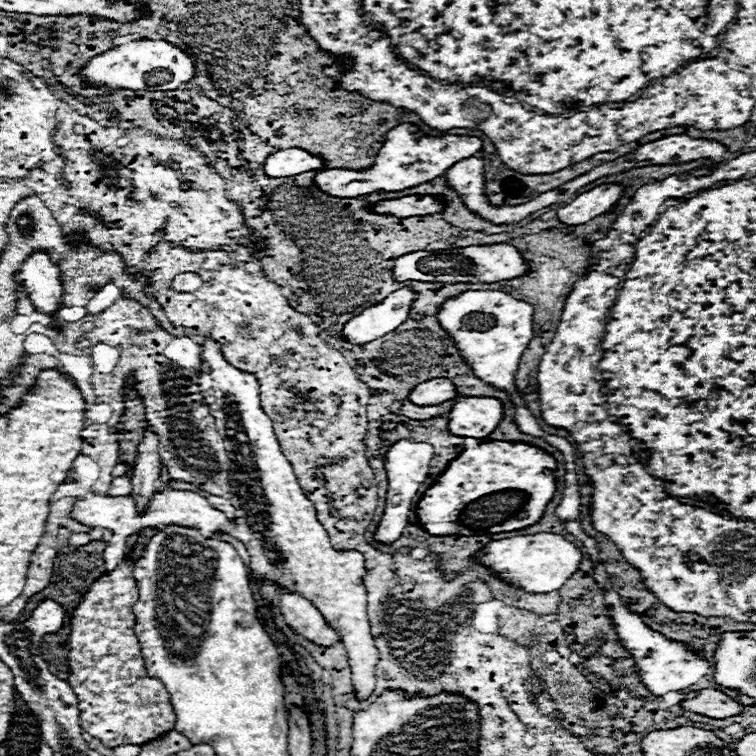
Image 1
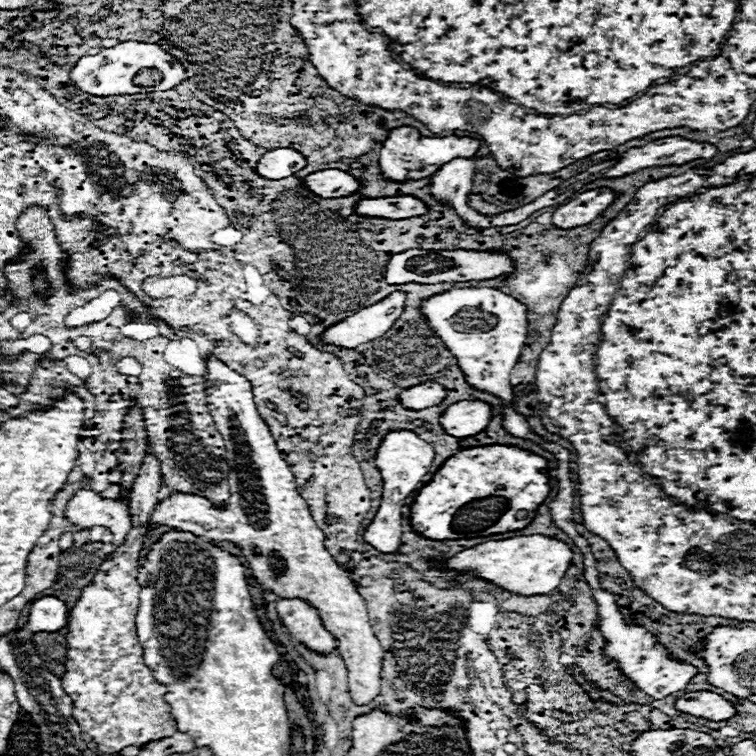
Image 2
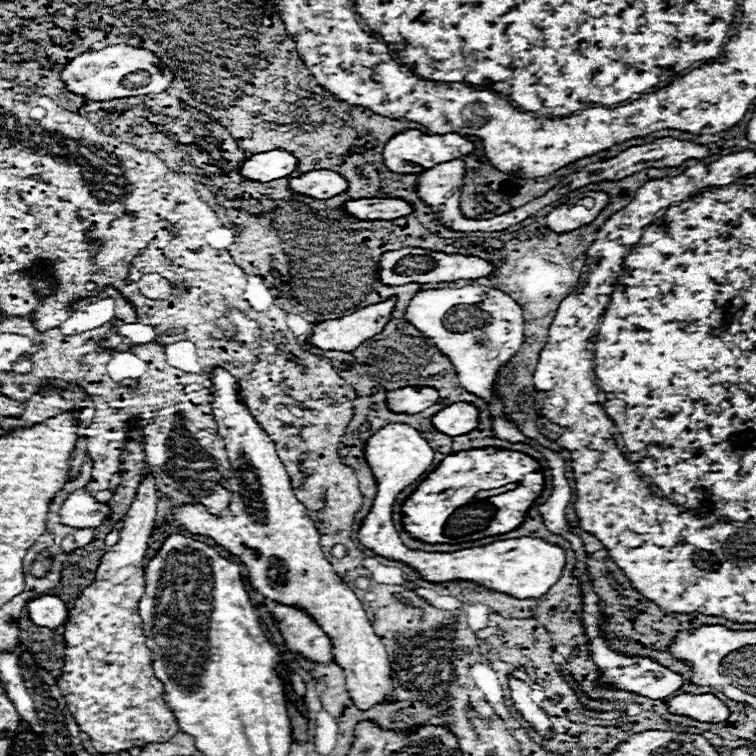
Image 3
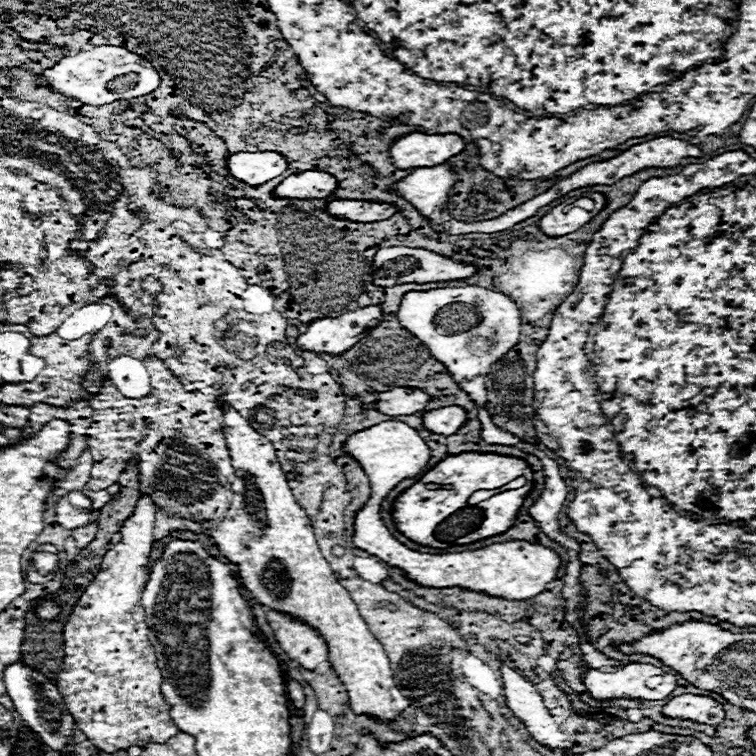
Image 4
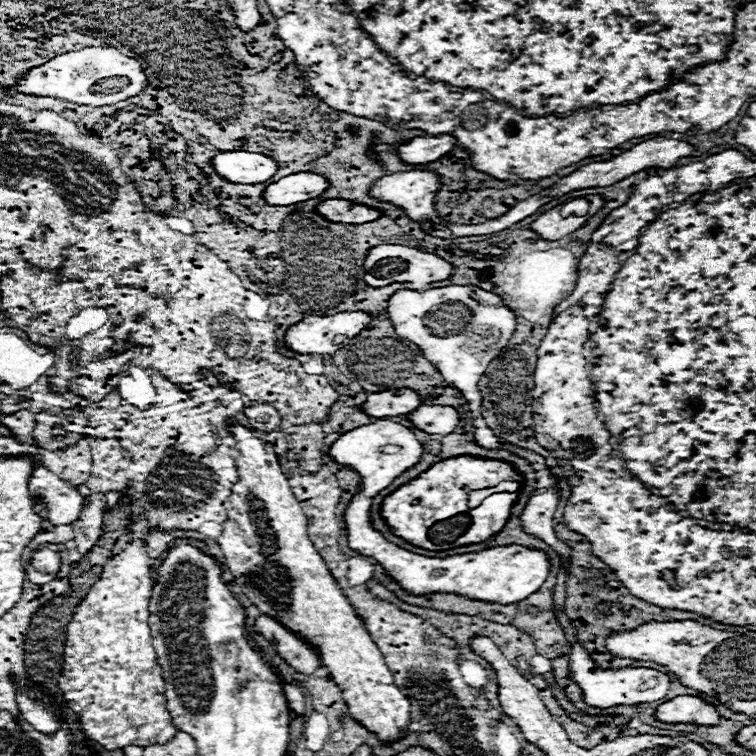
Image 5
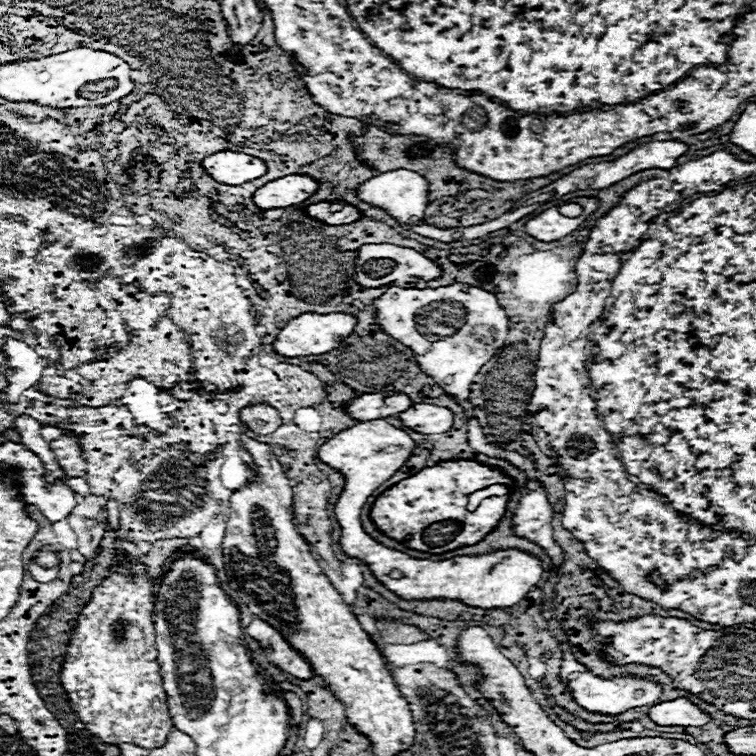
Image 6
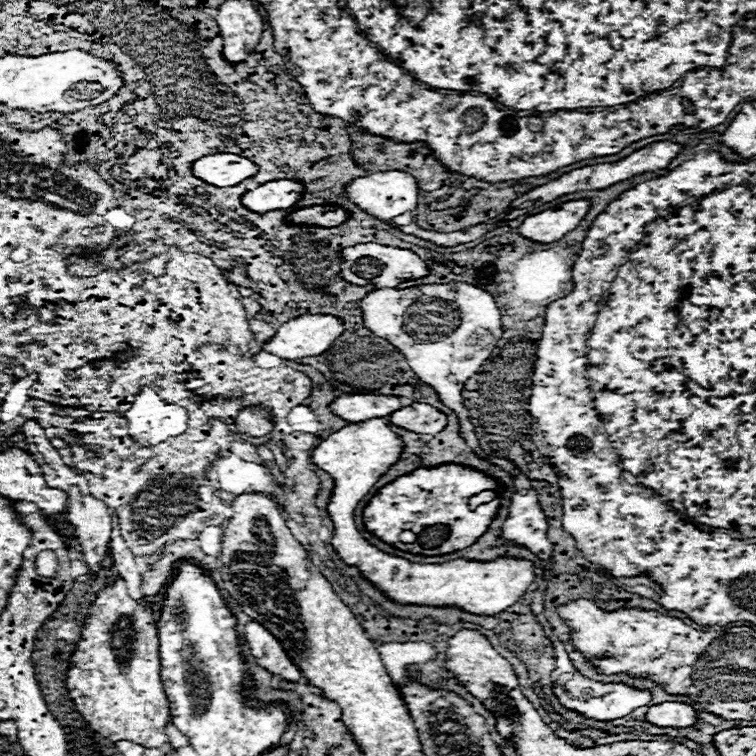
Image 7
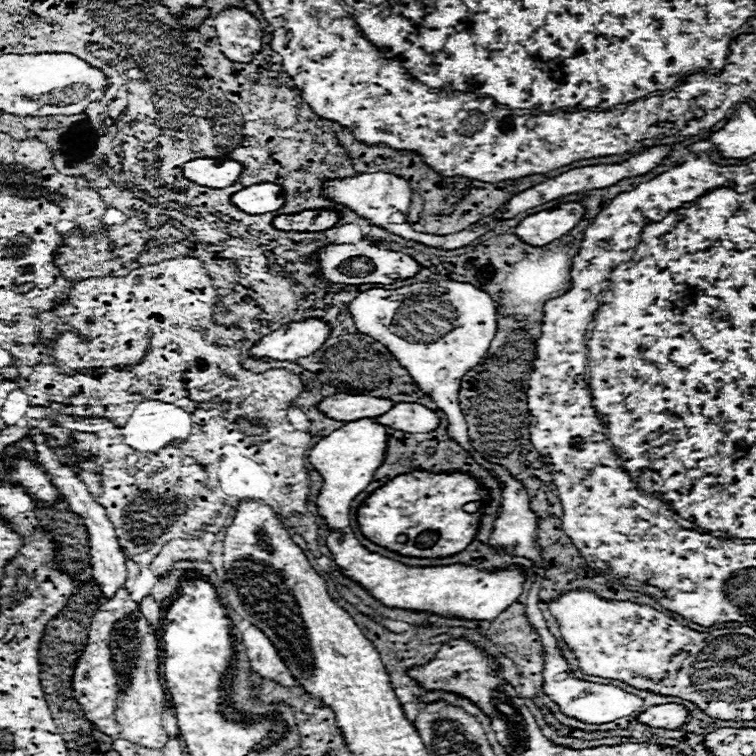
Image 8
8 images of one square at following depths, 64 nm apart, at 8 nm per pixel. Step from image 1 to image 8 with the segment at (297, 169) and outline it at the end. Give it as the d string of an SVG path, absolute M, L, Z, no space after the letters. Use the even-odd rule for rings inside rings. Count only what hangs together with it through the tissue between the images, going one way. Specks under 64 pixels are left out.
M190 160L182 166L182 176L198 186L226 188L236 182L242 166L238 162L216 162L216 160Z

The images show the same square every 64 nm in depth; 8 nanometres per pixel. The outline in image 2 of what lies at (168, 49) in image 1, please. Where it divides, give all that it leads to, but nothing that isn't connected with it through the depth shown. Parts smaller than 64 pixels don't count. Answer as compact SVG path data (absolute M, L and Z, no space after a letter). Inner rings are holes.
M120 42L112 48L104 48L94 56L82 56L76 66L70 70L70 82L74 88L88 92L92 96L122 96L122 94L144 94L144 92L164 92L174 88L184 80L184 68L178 60L174 60L168 52L164 52L158 44L144 42ZM142 68L154 68L160 72L160 82L154 86L134 86L132 78Z

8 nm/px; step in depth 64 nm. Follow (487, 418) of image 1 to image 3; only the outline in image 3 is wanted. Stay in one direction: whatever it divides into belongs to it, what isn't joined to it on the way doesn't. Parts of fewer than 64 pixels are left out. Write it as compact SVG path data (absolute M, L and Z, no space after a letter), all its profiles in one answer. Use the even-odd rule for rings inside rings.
M450 404L432 416L432 426L448 436L460 436L474 430L478 424L478 410L472 404Z

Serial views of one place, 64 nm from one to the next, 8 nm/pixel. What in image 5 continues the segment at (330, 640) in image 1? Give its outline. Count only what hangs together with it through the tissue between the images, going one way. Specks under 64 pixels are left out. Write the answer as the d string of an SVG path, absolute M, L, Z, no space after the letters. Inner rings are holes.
M260 616L254 622L254 630L258 634L262 634L264 638L274 642L276 652L288 662L288 666L292 666L296 672L300 674L314 674L320 666L318 654L306 646L298 636L290 634L284 626L276 624L276 620L268 618L268 616Z

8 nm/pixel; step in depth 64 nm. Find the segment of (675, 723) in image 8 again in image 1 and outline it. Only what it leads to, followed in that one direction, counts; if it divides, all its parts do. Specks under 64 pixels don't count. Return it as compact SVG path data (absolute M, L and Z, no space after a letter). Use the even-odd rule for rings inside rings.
M712 688L686 694L686 698L680 702L680 706L688 712L702 714L702 716L716 718L716 720L724 720L724 718L736 716L742 712L742 704L738 704L736 700L732 700L726 694L712 690Z

